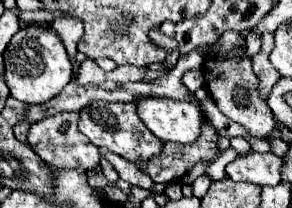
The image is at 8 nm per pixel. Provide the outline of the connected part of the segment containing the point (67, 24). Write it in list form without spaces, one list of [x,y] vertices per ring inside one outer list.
[[[55,18],[51,27],[58,29],[63,43],[66,43],[66,51],[68,51],[72,63],[74,63],[74,75],[76,75],[78,63],[74,61],[74,53],[76,53],[78,39],[81,39],[84,35],[84,25],[82,25],[82,21],[73,18]]]

